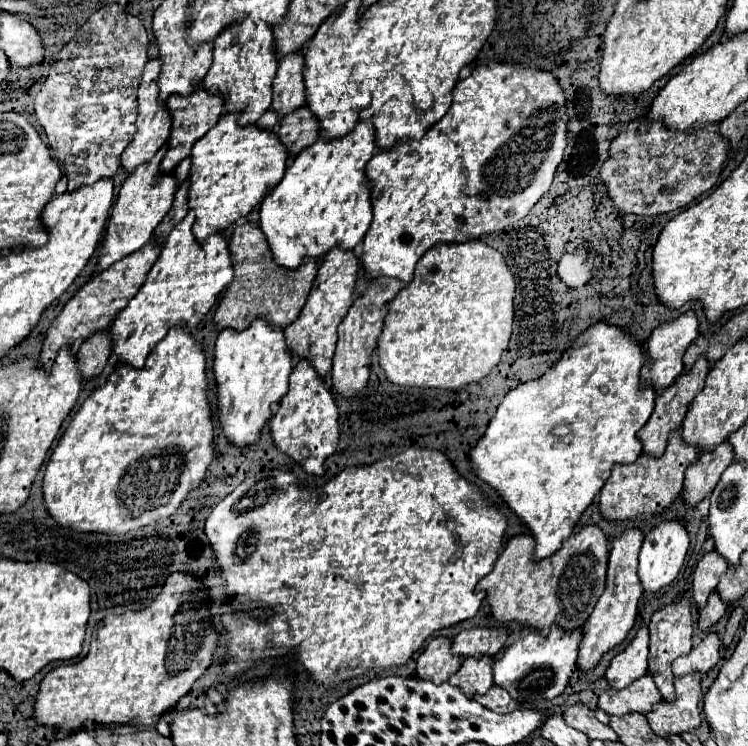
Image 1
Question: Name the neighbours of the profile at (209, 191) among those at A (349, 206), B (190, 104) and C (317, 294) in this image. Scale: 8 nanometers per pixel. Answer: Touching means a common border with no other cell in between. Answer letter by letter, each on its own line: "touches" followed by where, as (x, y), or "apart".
A: touches (277, 183)
B: touches (205, 134)
C: apart

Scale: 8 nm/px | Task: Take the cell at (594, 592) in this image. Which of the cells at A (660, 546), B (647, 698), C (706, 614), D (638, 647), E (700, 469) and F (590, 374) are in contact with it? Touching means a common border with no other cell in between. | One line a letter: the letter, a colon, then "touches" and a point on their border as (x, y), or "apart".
A: apart
B: apart
C: apart
D: apart
E: apart
F: touches (552, 554)

